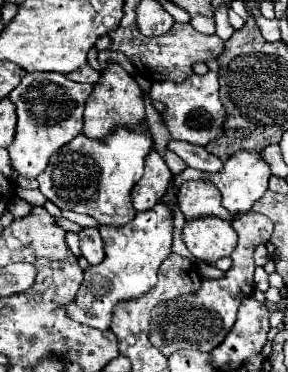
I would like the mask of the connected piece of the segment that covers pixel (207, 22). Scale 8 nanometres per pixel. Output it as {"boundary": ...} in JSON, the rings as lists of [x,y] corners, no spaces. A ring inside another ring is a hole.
{"boundary":[[[195,16],[195,18],[191,20],[191,24],[193,24],[199,32],[215,34],[215,20],[213,20],[213,16]]]}

